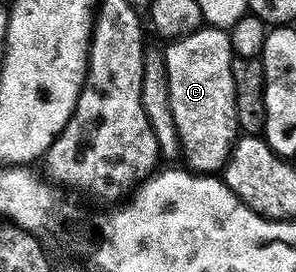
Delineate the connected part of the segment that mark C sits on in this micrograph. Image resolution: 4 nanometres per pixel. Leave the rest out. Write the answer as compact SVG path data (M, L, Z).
M203 25L165 46L168 93L172 117L176 117L176 133L180 133L182 142L182 159L195 172L213 174L225 166L230 149L240 135L230 68L235 53L230 47L229 34L223 28Z

